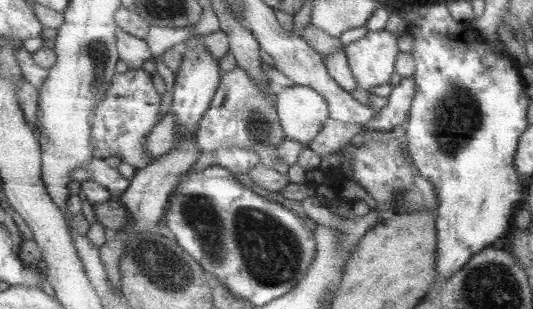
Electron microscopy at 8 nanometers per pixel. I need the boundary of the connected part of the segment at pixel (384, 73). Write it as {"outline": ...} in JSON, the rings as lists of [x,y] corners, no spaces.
{"outline":[[[384,29],[367,30],[363,37],[344,46],[348,69],[359,89],[369,92],[377,85],[388,83],[399,53],[396,39],[397,34]]]}

